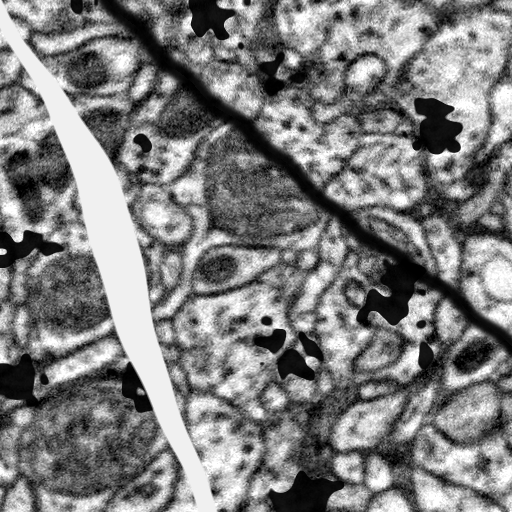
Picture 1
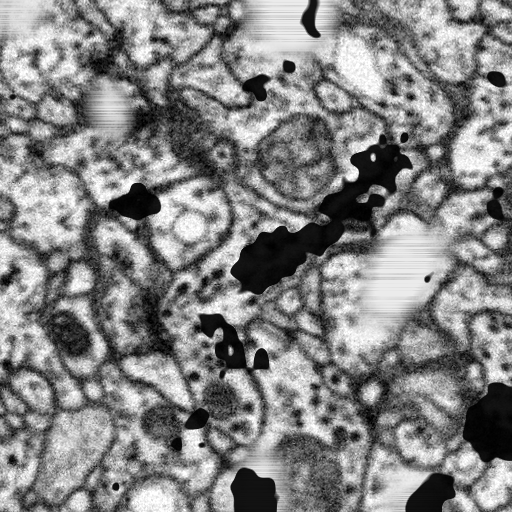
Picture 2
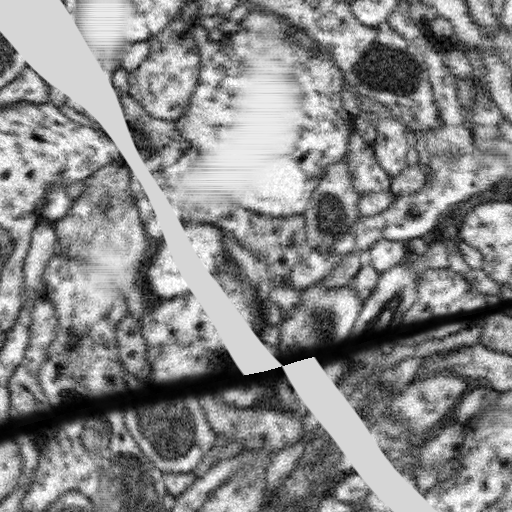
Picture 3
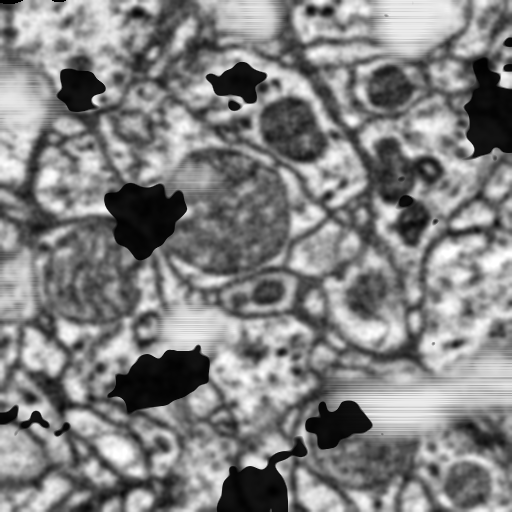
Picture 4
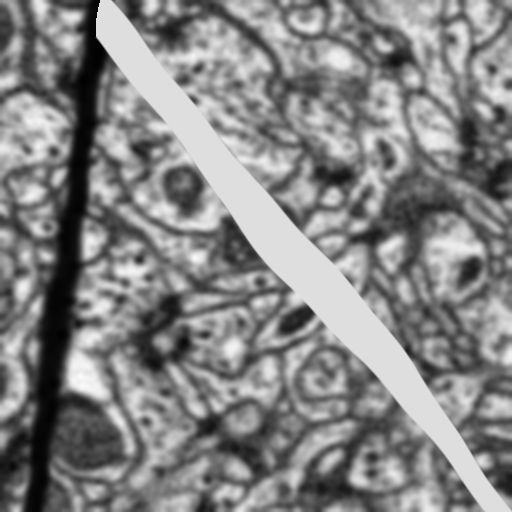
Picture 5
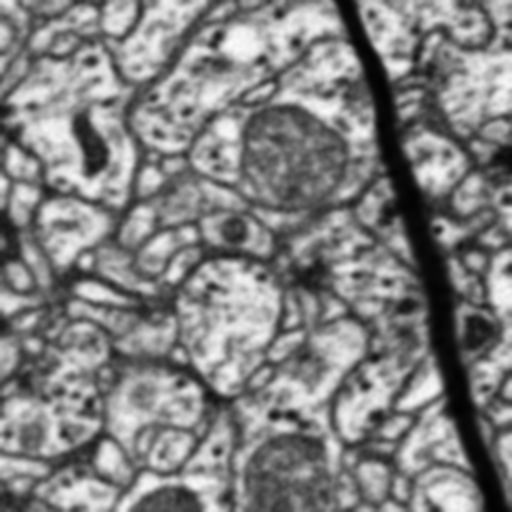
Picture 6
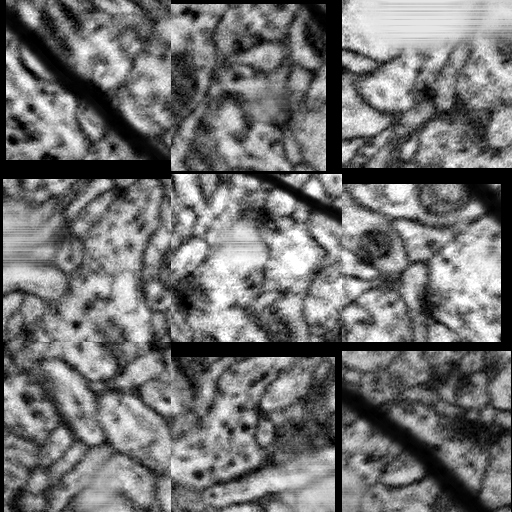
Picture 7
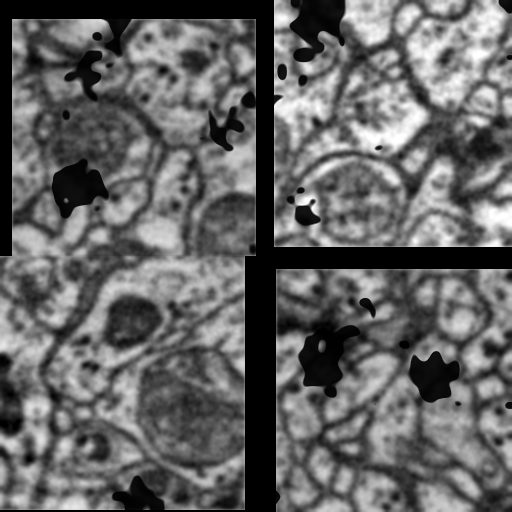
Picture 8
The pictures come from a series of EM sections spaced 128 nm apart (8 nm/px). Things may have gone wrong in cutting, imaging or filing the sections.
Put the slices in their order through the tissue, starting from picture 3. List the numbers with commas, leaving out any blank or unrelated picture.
3, 5, 7, 2, 6, 8, 4, 1

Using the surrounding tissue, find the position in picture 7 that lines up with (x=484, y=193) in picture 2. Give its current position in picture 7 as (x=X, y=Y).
(x=94, y=392)

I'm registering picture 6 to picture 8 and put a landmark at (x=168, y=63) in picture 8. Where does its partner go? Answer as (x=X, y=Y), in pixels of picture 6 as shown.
(x=222, y=307)

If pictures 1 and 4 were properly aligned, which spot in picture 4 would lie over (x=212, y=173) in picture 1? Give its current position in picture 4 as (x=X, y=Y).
(x=280, y=201)

